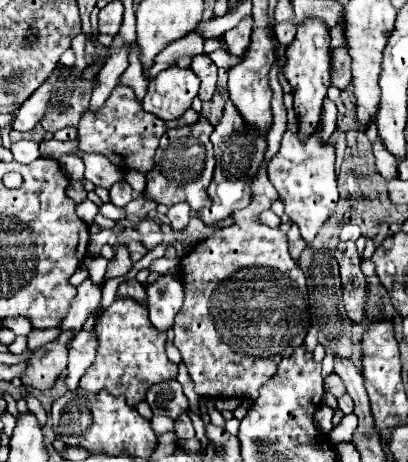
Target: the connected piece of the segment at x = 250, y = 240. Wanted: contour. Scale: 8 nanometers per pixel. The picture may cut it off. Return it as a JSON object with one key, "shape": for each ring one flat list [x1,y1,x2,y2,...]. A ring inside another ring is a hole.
{"shape":[[277,66,271,70,271,90,273,126,267,134,269,148,265,154,265,166,257,172,251,184,251,204,233,212,231,226,213,232,179,262,185,304,175,316,173,344,179,348,183,364,189,368,195,382,195,392,201,398,255,400,257,390,277,372,279,360,291,356,293,350,303,344,309,328,305,274,289,254,287,234,259,222,259,214,269,210,279,198,273,184,267,180,265,170,271,156,279,150,287,126]]}

